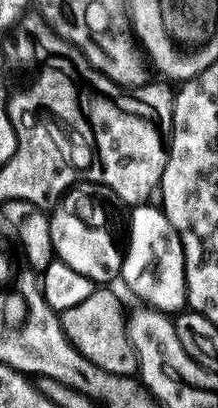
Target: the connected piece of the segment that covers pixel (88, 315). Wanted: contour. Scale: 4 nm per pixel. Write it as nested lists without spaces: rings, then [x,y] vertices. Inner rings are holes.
[[[106,286],[95,287],[92,294],[80,302],[77,306],[72,306],[72,310],[64,310],[60,313],[62,318],[62,329],[64,334],[68,334],[68,338],[72,342],[72,346],[76,346],[76,350],[80,350],[80,354],[84,354],[84,358],[88,358],[96,366],[100,366],[100,370],[108,370],[117,376],[134,376],[138,370],[138,354],[130,341],[130,334],[126,329],[126,321],[128,319],[128,308],[122,305],[122,300],[111,289]]]

